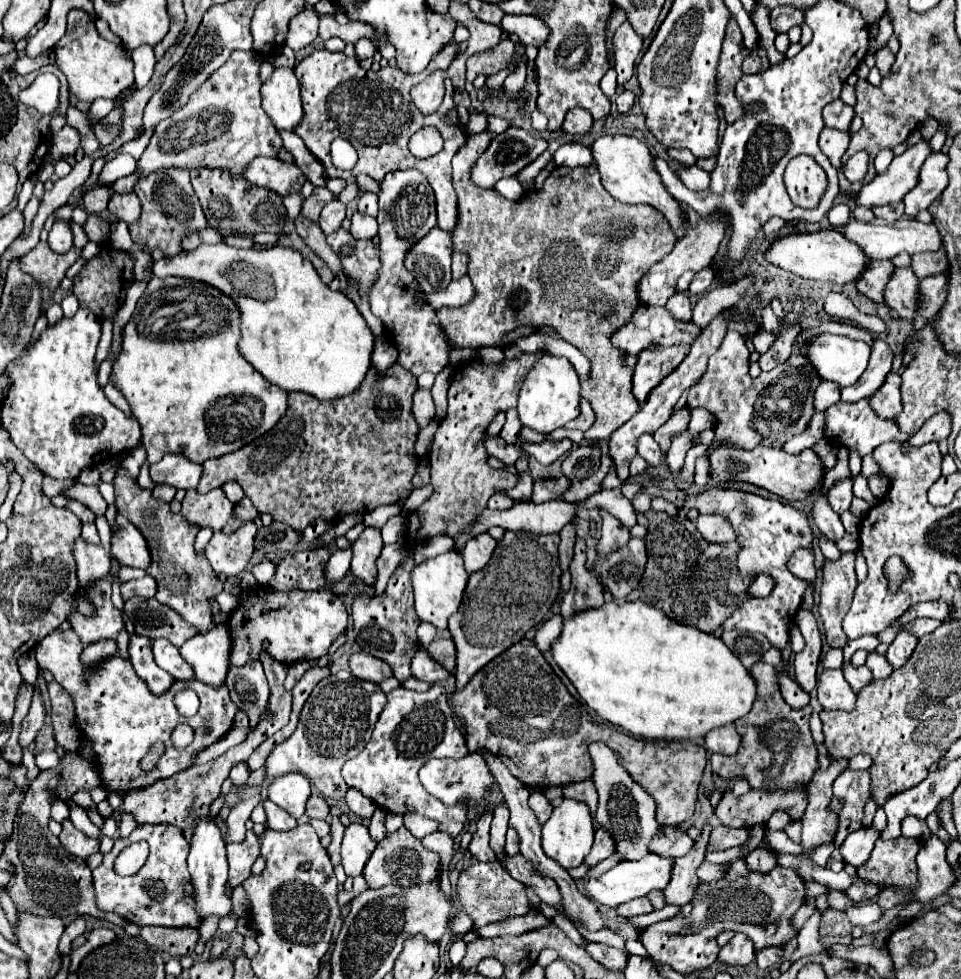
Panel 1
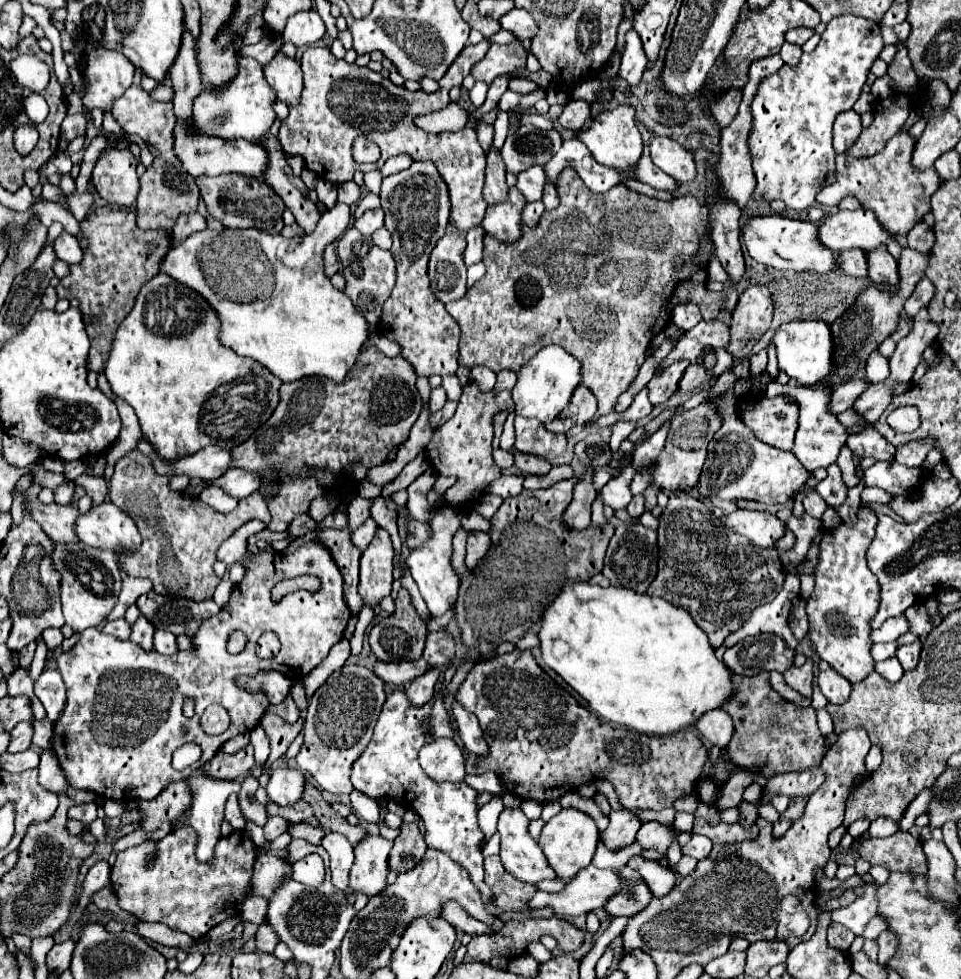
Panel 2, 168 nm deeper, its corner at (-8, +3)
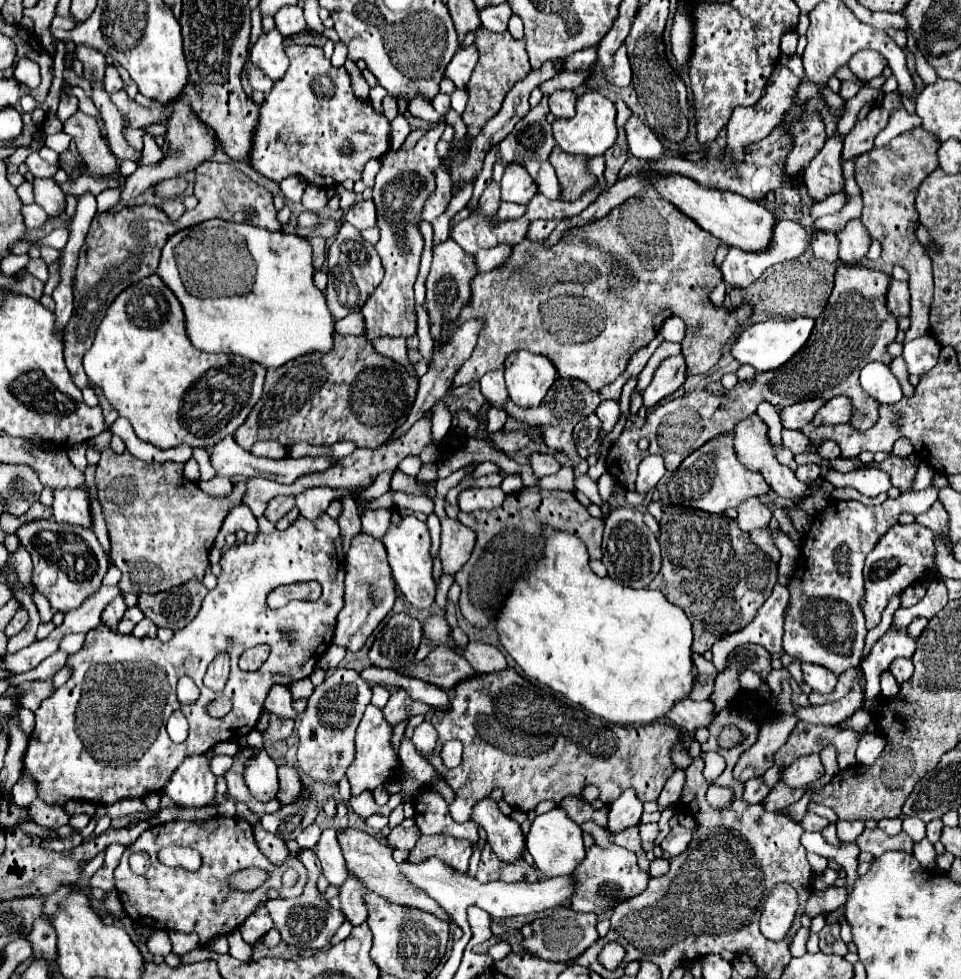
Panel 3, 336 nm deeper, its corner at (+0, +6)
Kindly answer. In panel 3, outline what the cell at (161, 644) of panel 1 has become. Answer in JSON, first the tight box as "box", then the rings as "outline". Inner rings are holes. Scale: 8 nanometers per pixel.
{"box":[133,618,157,638],"outline":[[[143,618],[143,620],[133,628],[133,636],[137,636],[137,638],[145,638],[145,636],[155,638],[155,634],[157,634],[157,626],[155,626],[149,618]]]}

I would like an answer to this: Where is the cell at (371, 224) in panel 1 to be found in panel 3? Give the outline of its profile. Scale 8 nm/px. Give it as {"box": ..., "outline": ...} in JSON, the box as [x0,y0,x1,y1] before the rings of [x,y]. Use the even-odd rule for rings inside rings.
{"box":[345,200,377,230],"outline":[[[361,200],[357,204],[353,204],[349,208],[349,212],[345,214],[347,222],[353,224],[357,230],[365,230],[365,228],[373,228],[377,224],[377,212],[375,212],[375,204],[373,200]]]}

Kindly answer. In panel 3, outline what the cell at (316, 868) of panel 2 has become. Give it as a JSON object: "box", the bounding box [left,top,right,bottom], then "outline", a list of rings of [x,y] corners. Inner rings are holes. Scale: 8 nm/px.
{"box":[115,816,307,946],"outline":[[[215,816],[209,820],[201,822],[185,822],[185,820],[175,820],[175,822],[165,822],[151,826],[145,830],[135,844],[131,844],[123,856],[119,866],[115,868],[115,890],[121,898],[125,914],[139,926],[153,928],[153,930],[177,930],[177,932],[195,932],[201,940],[201,946],[207,946],[213,938],[225,936],[239,928],[247,916],[251,916],[261,904],[269,900],[267,892],[273,888],[279,892],[279,898],[295,898],[303,892],[303,886],[307,882],[307,870],[305,866],[293,858],[287,860],[281,866],[275,866],[263,856],[263,852],[257,848],[253,840],[253,826],[243,820],[243,818],[223,818]],[[163,846],[189,846],[201,854],[201,868],[197,872],[187,872],[183,868],[167,868],[159,864],[157,852]],[[135,852],[145,852],[151,858],[151,866],[145,874],[135,874],[129,866],[129,856]],[[259,867],[272,873],[271,878],[259,886],[253,892],[231,892],[229,890],[229,874],[243,870],[243,868]],[[287,868],[295,868],[301,874],[299,880],[293,888],[283,888],[281,876]]]}

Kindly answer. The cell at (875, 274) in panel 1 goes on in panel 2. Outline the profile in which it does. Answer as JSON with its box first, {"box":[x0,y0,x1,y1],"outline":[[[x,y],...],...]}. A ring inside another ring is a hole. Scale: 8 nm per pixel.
{"box":[839,249,869,279],"outline":[[[849,249],[849,251],[841,251],[839,253],[841,259],[841,269],[853,277],[861,277],[867,279],[869,275],[869,263],[865,261],[865,251],[861,249]]]}

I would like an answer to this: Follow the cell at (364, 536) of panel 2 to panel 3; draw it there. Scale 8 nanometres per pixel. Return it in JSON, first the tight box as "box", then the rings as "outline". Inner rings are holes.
{"box":[361,508,391,538],"outline":[[[377,508],[377,510],[367,510],[361,518],[363,532],[371,534],[375,538],[381,538],[385,530],[391,524],[391,510],[389,508]]]}

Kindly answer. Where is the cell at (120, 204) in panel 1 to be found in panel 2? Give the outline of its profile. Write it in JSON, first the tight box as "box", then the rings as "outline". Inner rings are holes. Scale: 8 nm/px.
{"box":[91,149,139,207],"outline":[[[111,149],[109,153],[101,153],[91,179],[97,193],[107,203],[119,207],[133,207],[137,203],[139,177],[131,151]]]}

